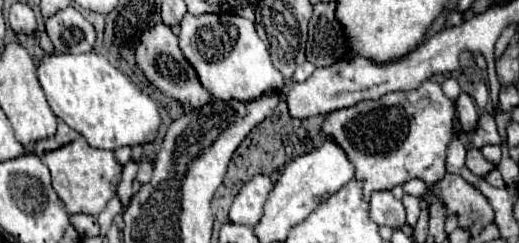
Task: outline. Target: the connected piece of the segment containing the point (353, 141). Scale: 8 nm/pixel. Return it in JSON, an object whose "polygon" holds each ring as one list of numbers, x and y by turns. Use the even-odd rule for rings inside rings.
{"polygon":[[423,82,419,88,415,90,407,90,407,92,389,92,383,98,379,98,377,102,373,100,363,100,351,108,345,110,337,110,333,114,329,114,329,118,323,124,323,132,329,134,331,138,335,138,335,142,339,142,339,146,343,146,343,150,347,150,347,156,351,158,353,166,355,166,355,178,359,178,363,182,363,194,369,200,371,190,391,190,397,184,405,184,411,178,419,178,425,184,437,182,439,178,443,178,445,174,445,158,447,158,447,146,451,144,451,140,457,136,461,138,461,142,465,146,473,146,473,148,483,148,487,144,501,144,501,136,497,130,497,122,493,114,481,114,479,122,473,130,465,132,461,122,457,120,455,114,455,106,453,100,449,100,441,86,437,82]]}

